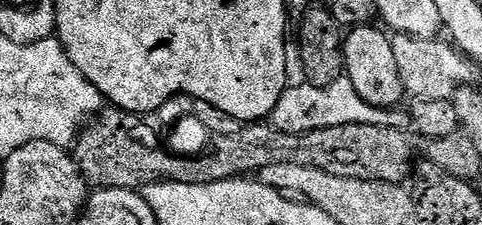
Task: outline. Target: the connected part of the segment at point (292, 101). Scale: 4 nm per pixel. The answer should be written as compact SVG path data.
M348 77L336 79L326 87L316 87L304 81L299 85L286 87L283 97L279 97L279 105L275 105L271 122L273 126L283 129L283 133L307 133L311 129L327 129L331 125L383 125L384 127L404 128L406 116L400 110L376 107L363 97L351 85Z

